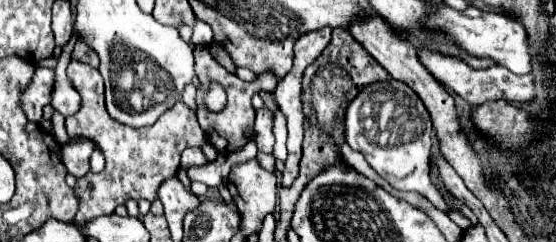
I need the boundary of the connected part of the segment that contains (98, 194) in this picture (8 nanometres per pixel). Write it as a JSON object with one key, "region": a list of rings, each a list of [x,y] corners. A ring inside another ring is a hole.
{"region":[[[71,61],[67,67],[67,75],[73,81],[75,89],[81,93],[81,109],[65,119],[65,129],[69,137],[91,139],[107,159],[105,171],[89,173],[77,179],[75,193],[79,197],[79,211],[75,215],[75,221],[79,225],[101,215],[111,215],[115,207],[125,203],[127,199],[155,201],[157,187],[177,173],[183,149],[191,145],[203,145],[207,141],[203,129],[197,123],[195,111],[181,101],[165,111],[151,127],[135,129],[109,117],[103,97],[103,77],[97,69],[79,61]]]}

